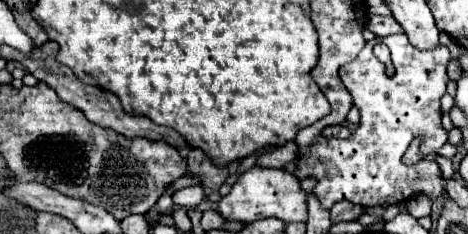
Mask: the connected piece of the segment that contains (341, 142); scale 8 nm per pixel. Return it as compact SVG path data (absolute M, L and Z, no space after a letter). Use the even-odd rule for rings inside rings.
M398 33L386 39L376 37L368 41L360 55L342 67L340 79L360 111L360 125L346 139L320 137L314 145L312 159L300 157L296 171L298 179L318 179L314 193L324 209L330 209L342 199L362 207L372 207L398 205L414 195L428 195L432 201L442 197L446 181L438 163L422 159L406 167L402 163L402 155L414 139L420 139L422 155L436 153L446 143L448 131L442 127L440 99L446 93L448 63L450 51L446 45L438 45L430 51L418 51L418 47L408 43L406 33ZM376 43L386 43L390 47L394 67L392 79L386 79L386 65L372 53Z

